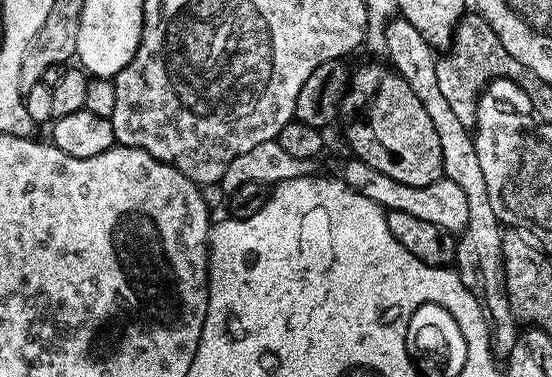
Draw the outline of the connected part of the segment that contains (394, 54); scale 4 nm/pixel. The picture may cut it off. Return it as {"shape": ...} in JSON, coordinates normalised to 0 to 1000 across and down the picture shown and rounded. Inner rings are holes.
{"shape":[[[719,42],[703,61],[697,82],[703,127],[701,159],[717,191],[743,220],[743,241],[764,263],[764,284],[772,284],[772,305],[786,326],[786,347],[793,347],[793,371],[801,379],[801,443],[804,467],[813,469],[837,507],[844,507],[844,549],[851,549],[851,570],[844,602],[832,621],[826,642],[828,679],[822,711],[833,727],[841,764],[857,777],[866,796],[877,801],[884,767],[917,767],[913,743],[913,645],[915,631],[906,629],[909,599],[906,584],[895,570],[895,549],[888,549],[888,517],[880,517],[880,475],[873,464],[873,443],[866,432],[866,411],[859,390],[859,361],[822,305],[815,273],[801,252],[793,231],[793,188],[790,186],[792,143],[772,103],[757,88],[748,64],[739,61],[732,45]],[[710,159],[710,162],[708,162]],[[793,284],[804,294],[797,310]],[[862,682],[879,682],[884,692],[862,692]]]}

